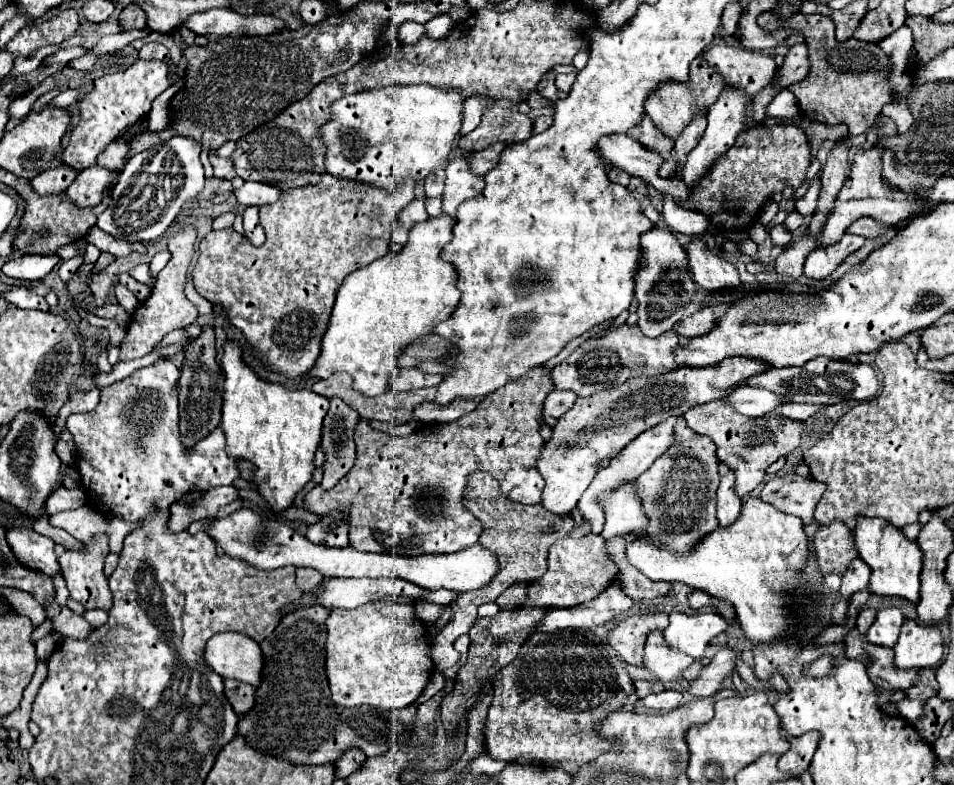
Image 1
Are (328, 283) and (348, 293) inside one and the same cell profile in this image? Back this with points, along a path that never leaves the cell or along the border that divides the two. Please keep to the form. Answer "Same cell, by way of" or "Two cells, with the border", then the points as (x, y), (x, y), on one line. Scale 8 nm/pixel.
Two cells, with the border (314, 365), (321, 355), (322, 339), (326, 335), (330, 324), (335, 296), (344, 279), (350, 273), (369, 265), (372, 261), (381, 259), (390, 252)

